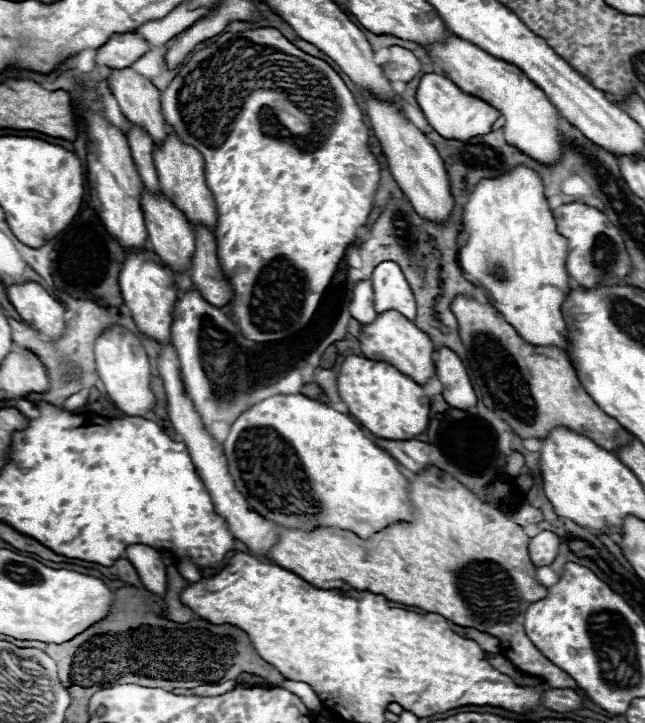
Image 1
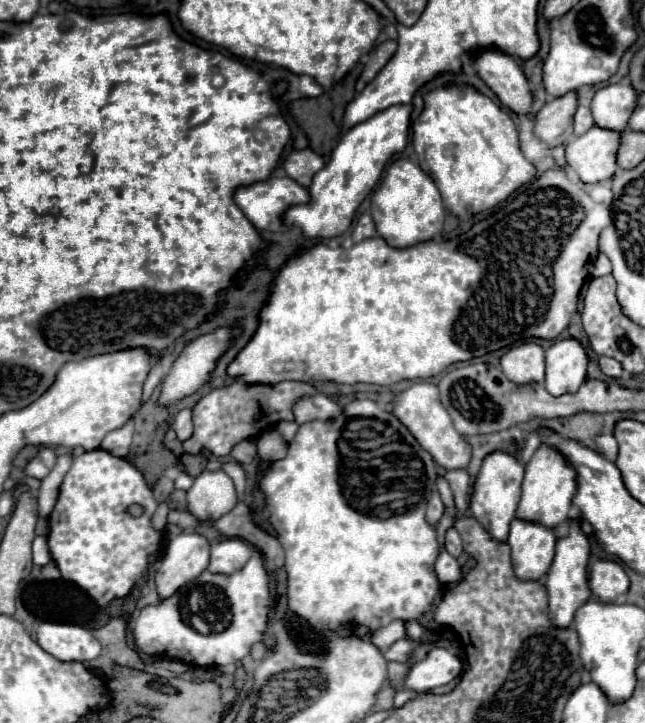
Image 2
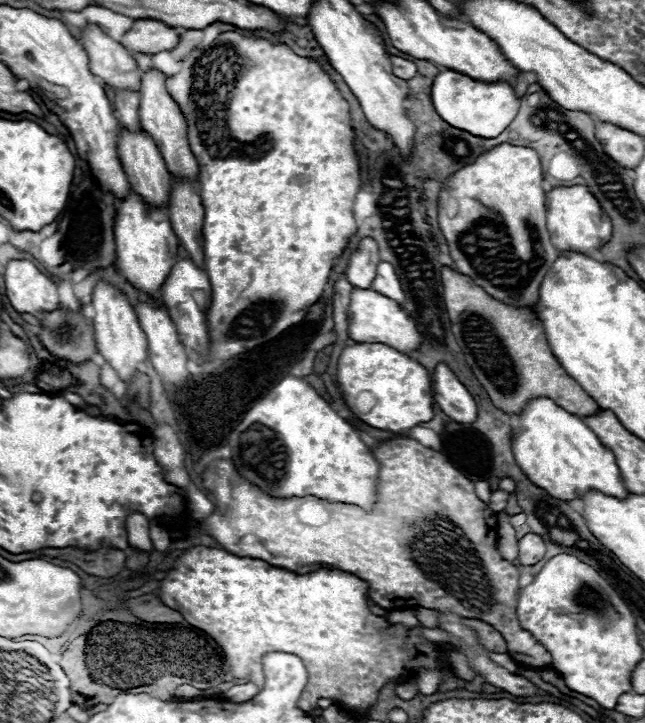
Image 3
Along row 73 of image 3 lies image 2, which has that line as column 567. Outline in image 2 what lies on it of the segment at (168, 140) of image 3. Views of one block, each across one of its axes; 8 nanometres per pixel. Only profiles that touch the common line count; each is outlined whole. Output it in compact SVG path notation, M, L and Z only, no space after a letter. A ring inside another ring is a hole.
M594 126L590 132L572 138L566 144L566 162L576 170L582 182L610 180L616 170L616 152L620 132Z

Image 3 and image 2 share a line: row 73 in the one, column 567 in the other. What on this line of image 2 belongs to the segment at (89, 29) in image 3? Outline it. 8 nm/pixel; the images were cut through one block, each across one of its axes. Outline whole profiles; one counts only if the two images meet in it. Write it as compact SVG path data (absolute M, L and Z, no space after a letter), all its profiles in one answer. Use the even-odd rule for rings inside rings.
M568 92L564 96L546 102L542 110L536 114L536 134L552 148L558 144L566 144L572 138L572 122L576 106L578 106L576 92Z

